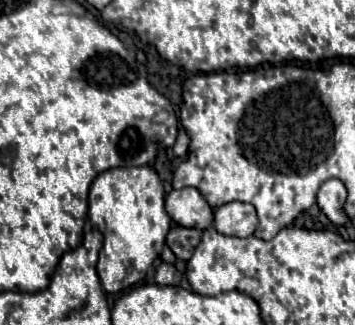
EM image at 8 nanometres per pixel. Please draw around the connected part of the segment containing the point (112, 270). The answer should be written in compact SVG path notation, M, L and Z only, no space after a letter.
M117 167L97 175L89 189L89 221L103 233L97 275L107 293L141 285L149 267L159 259L171 217L165 211L163 183L153 167Z

